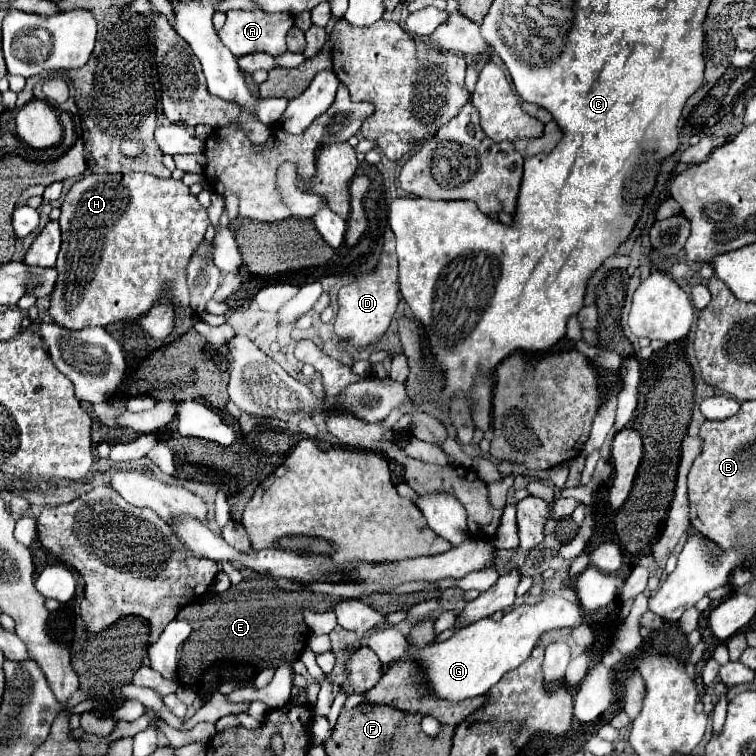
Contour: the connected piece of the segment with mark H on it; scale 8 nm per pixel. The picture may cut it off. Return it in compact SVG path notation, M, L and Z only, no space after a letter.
M89 174L89 176L83 176L67 192L67 196L61 204L59 224L61 224L61 234L63 234L61 252L59 252L59 258L55 264L59 270L59 278L57 278L57 290L53 292L51 308L49 308L49 314L53 316L53 320L59 326L71 328L71 330L81 330L87 326L107 326L117 320L137 320L139 316L147 314L163 298L171 300L173 304L179 304L179 306L189 306L189 290L185 286L185 266L187 266L193 250L197 248L197 242L203 240L205 230L209 226L209 218L207 218L205 208L197 202L197 198L189 192L189 188L181 180L157 178L153 174Z

